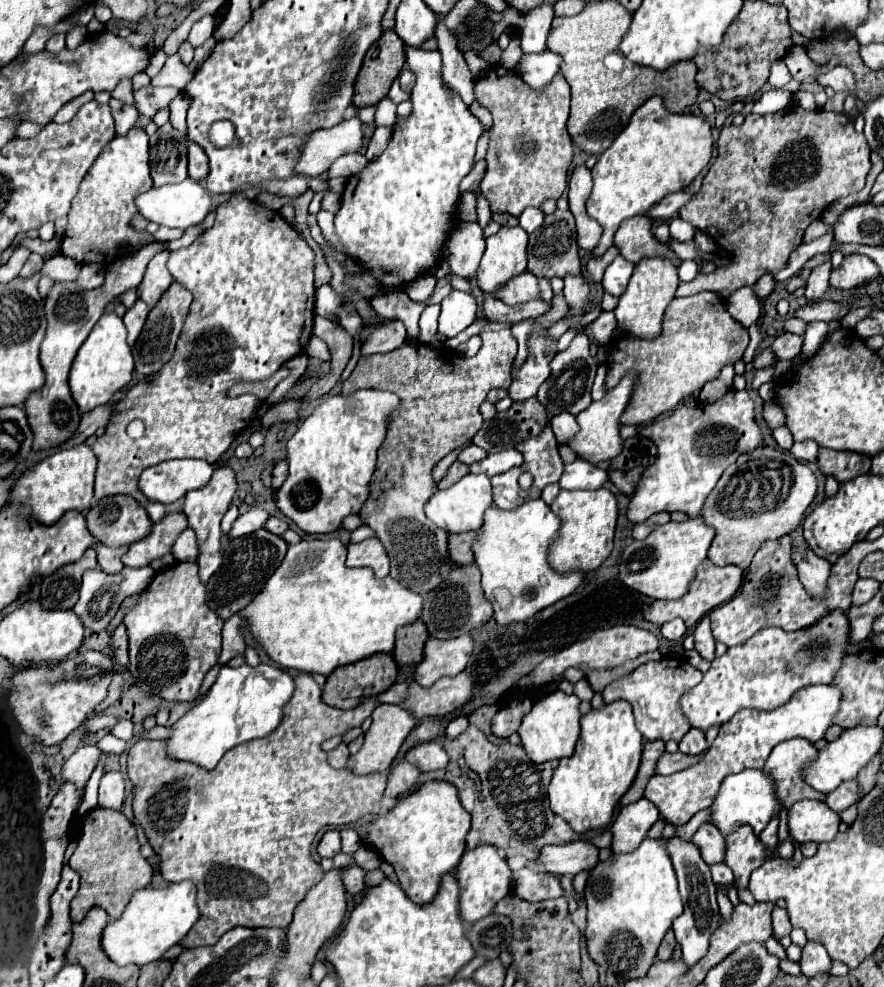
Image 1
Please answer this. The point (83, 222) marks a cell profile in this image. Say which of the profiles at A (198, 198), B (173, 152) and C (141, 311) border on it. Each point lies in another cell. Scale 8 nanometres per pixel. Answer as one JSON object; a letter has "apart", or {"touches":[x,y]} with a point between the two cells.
{"A":{"touches":[137,195]},"B":{"touches":[148,162]},"C":"apart"}

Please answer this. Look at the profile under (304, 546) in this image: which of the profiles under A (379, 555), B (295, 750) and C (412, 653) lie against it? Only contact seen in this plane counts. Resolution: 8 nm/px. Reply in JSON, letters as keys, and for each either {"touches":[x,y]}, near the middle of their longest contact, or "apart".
{"A":{"touches":[362,567]},"B":{"touches":[301,671]},"C":{"touches":[397,629]}}

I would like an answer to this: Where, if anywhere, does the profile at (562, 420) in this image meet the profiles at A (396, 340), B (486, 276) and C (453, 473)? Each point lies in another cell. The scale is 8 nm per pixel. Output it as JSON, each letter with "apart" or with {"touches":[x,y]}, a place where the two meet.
{"A":"apart","B":"apart","C":"apart"}

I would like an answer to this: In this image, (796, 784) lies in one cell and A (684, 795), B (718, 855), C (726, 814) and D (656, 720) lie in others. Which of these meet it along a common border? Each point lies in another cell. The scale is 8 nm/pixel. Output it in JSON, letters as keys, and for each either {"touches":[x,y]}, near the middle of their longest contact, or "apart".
{"A":{"touches":[783,741]},"B":"apart","C":{"touches":[774,786]},"D":"apart"}

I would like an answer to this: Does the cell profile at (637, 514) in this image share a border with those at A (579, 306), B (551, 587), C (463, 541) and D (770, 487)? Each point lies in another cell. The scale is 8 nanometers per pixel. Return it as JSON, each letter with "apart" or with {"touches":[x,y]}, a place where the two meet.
{"A":"apart","B":"apart","C":"apart","D":{"touches":[722,474]}}

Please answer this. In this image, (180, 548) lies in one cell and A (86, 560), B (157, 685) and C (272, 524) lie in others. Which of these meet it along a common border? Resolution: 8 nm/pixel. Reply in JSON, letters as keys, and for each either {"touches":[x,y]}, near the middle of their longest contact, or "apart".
{"A":"apart","B":{"touches":[186,561]},"C":"apart"}

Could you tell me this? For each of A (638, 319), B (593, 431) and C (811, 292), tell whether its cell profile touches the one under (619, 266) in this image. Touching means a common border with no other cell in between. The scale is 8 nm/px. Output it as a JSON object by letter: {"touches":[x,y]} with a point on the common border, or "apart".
{"A":{"touches":[628,282]},"B":"apart","C":"apart"}

